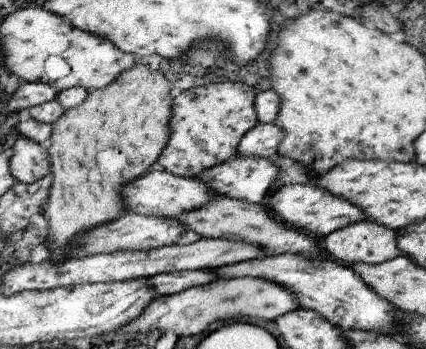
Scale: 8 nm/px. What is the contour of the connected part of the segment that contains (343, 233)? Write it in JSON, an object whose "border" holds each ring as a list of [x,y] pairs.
{"border":[[[371,220],[335,230],[323,240],[327,254],[343,264],[381,264],[399,256],[395,232]]]}

